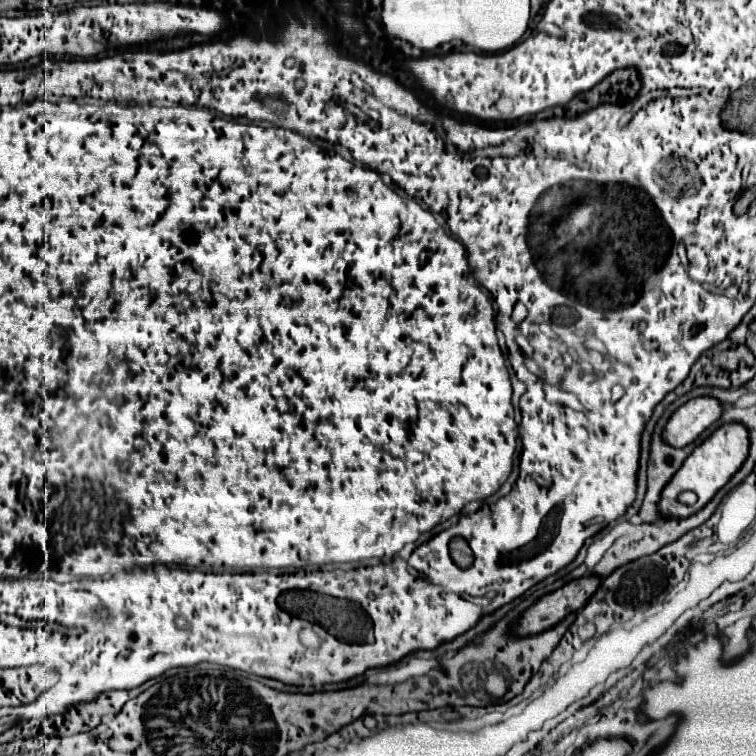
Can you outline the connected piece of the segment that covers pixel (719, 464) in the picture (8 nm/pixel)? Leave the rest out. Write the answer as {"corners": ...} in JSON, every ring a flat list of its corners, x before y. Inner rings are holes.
{"corners":[[724,424,720,426,708,440,704,440,700,446,694,448,694,452,684,460,680,470,672,476,672,480,662,488,660,498,658,498,658,514,662,520,670,516,674,518,688,518,702,510,712,496,730,480,730,476,740,468,740,464,748,456,748,432,740,424],[682,490,692,490,698,496,698,502,694,506,682,506,676,502,676,496]]}

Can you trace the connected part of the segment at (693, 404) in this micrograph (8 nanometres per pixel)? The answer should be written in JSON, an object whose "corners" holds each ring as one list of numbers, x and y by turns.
{"corners":[[698,396,682,404,666,422,662,440,672,448,684,448,694,442,708,426,720,418,722,406,714,396]]}

